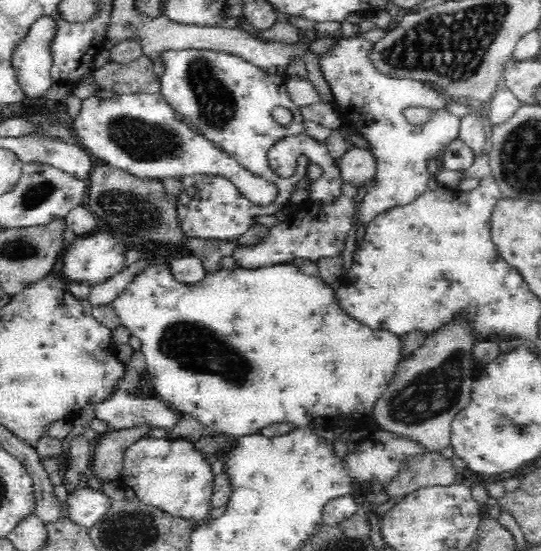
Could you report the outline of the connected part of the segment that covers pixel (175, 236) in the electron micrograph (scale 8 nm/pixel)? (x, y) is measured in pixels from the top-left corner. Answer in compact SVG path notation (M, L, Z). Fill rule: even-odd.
M102 165L92 169L90 176L90 190L88 194L87 209L93 212L98 220L102 218L116 235L124 234L129 240L126 241L126 250L137 249L141 259L151 261L151 265L169 264L174 259L182 258L190 254L203 262L206 272L213 273L222 268L220 261L225 256L232 256L233 250L238 247L238 239L225 240L218 253L211 254L210 241L208 239L190 238L178 228L177 204L168 198L164 184L159 180L136 178L129 171L120 170L114 166ZM170 249L187 249L170 255Z

